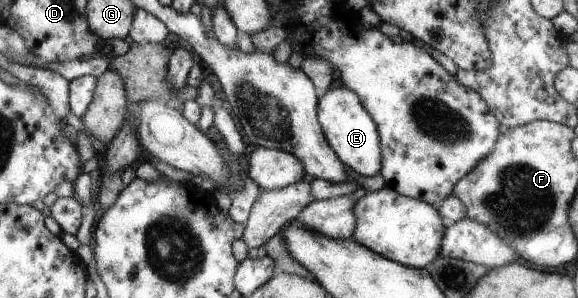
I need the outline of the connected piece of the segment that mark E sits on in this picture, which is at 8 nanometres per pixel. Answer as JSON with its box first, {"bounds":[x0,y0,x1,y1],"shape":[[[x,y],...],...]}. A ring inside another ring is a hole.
{"bounds":[321,86,381,177],"shape":[[[345,86],[331,87],[321,98],[321,127],[325,127],[324,135],[329,135],[328,143],[333,143],[333,151],[337,155],[341,155],[341,159],[345,159],[345,165],[351,167],[355,173],[365,175],[365,177],[373,177],[381,171],[381,142],[377,125],[365,107],[361,105],[360,96],[351,88]]]}

